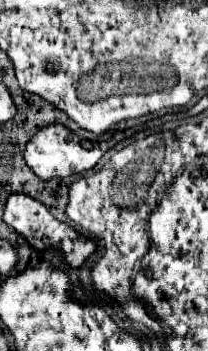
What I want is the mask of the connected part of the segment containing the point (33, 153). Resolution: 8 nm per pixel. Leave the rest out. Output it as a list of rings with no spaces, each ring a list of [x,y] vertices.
[[[48,125],[48,127],[40,129],[28,141],[26,151],[24,151],[24,161],[34,171],[36,177],[40,177],[42,181],[50,181],[54,177],[70,177],[70,175],[78,175],[78,173],[90,171],[98,163],[102,153],[104,151],[102,151],[100,143],[92,143],[92,141],[80,139],[78,135],[74,135],[64,125]]]

